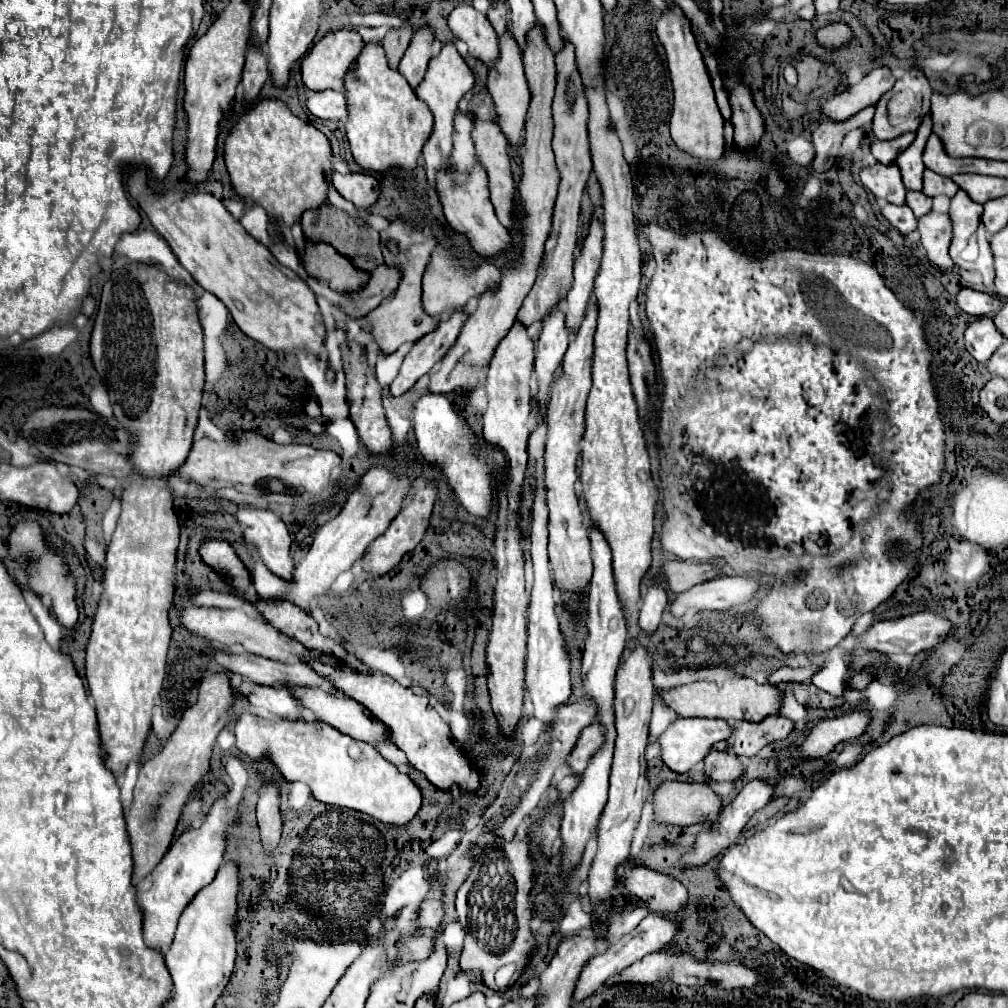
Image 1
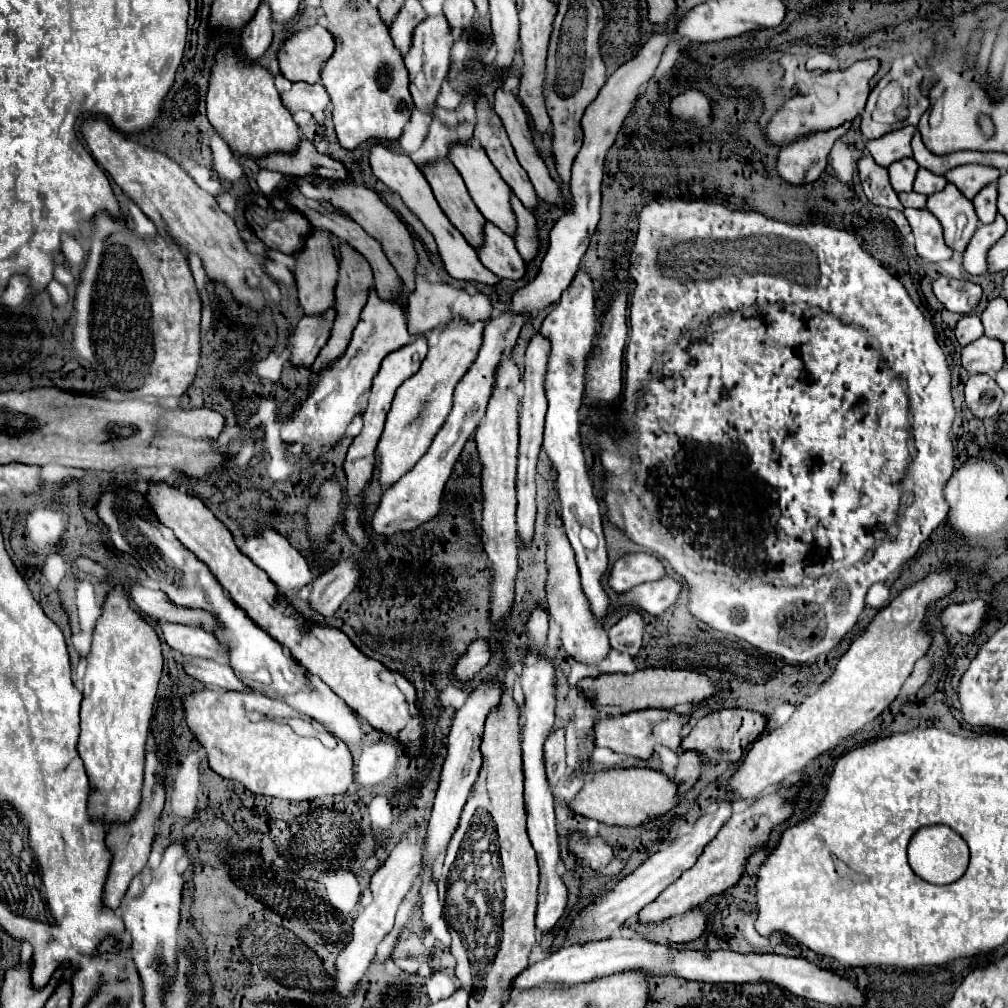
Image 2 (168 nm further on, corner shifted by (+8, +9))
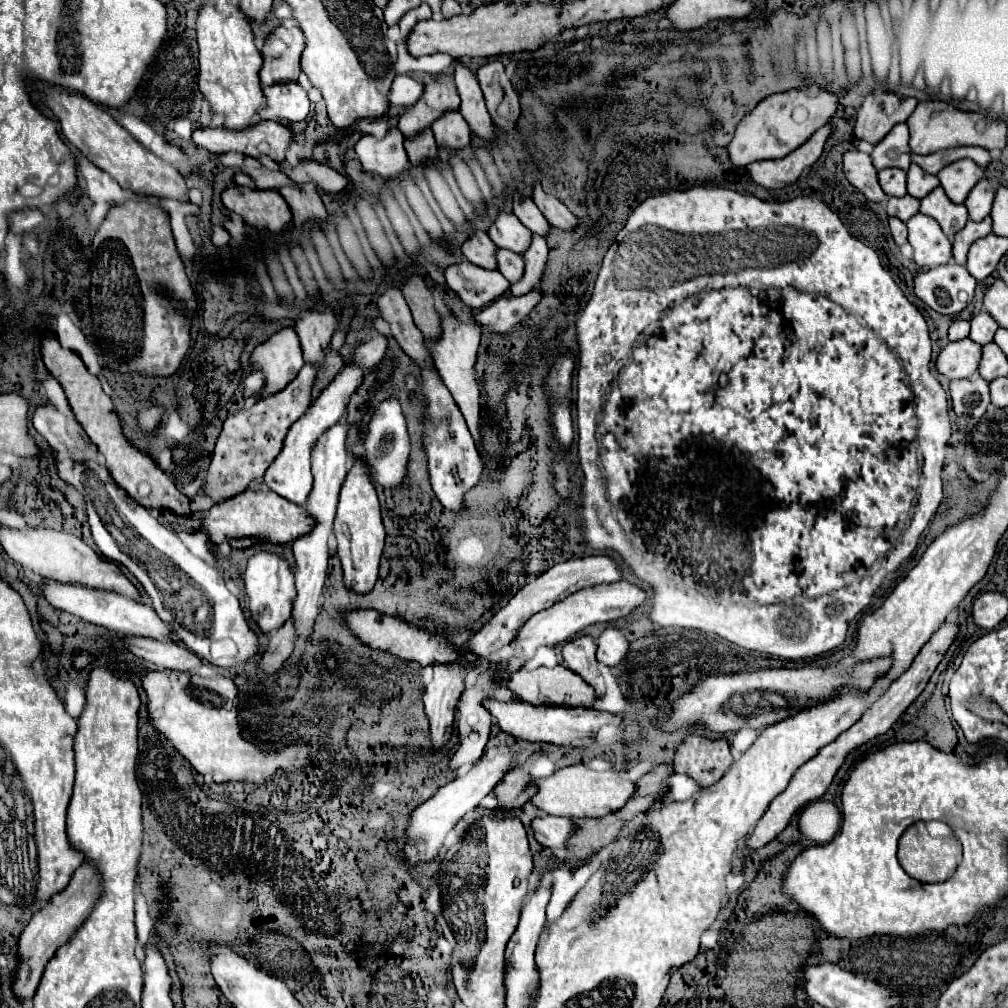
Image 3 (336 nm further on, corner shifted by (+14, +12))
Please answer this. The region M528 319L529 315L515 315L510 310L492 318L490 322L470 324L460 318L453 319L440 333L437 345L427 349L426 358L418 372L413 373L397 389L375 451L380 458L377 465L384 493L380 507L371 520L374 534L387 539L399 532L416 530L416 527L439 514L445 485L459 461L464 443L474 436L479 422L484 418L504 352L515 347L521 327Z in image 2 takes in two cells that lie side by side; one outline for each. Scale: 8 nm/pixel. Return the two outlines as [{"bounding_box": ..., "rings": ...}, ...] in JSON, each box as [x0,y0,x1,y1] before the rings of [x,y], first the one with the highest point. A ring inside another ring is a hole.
[{"bounding_box":[371,310,529,537],"rings":[[[510,310],[492,318],[484,327],[482,345],[478,350],[478,356],[472,362],[468,372],[455,387],[453,393],[452,410],[436,433],[430,448],[423,457],[404,473],[392,487],[384,489],[382,501],[375,511],[371,520],[371,529],[378,536],[387,537],[399,534],[399,532],[416,530],[416,527],[439,514],[443,504],[443,491],[453,472],[456,462],[459,461],[460,453],[470,437],[474,436],[479,422],[484,418],[487,403],[492,396],[496,382],[496,372],[499,369],[504,352],[509,352],[515,347],[521,327],[523,327],[529,315],[515,315]]]},{"bounding_box":[375,319,487,489],"rings":[[[453,319],[440,333],[436,346],[427,349],[427,355],[417,373],[406,379],[397,389],[385,420],[385,426],[377,443],[375,454],[379,456],[379,481],[384,489],[392,487],[407,473],[420,457],[428,451],[434,436],[452,410],[456,385],[472,366],[482,345],[482,336],[487,322],[466,323]]]}]

